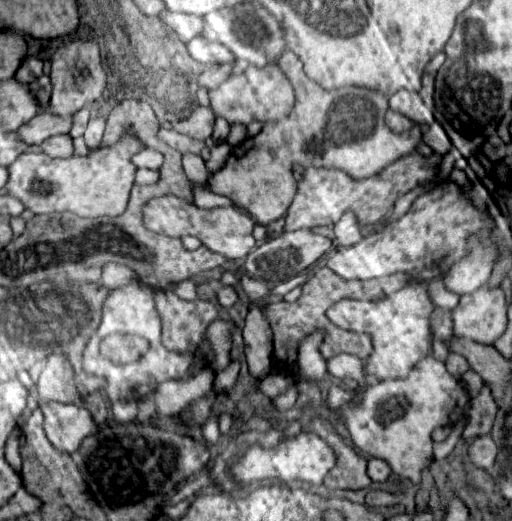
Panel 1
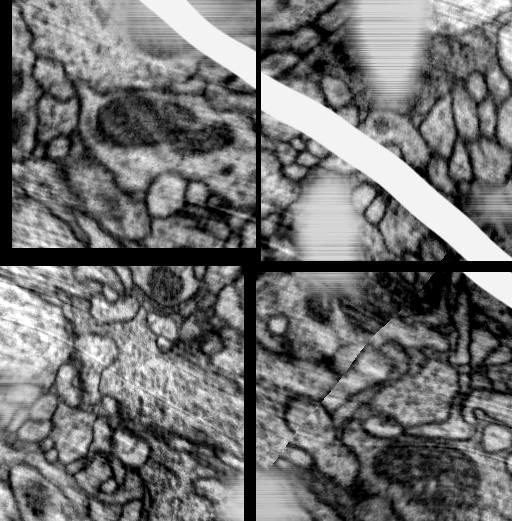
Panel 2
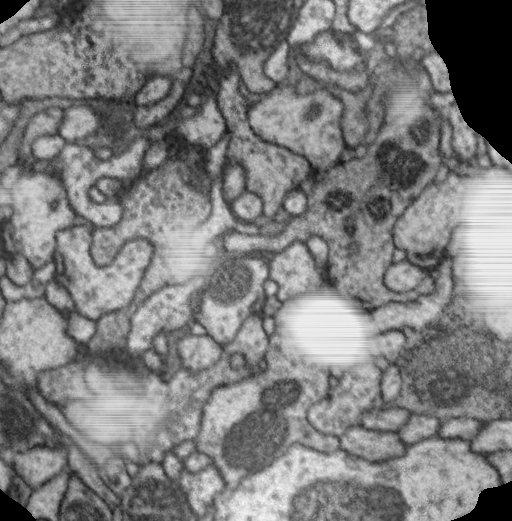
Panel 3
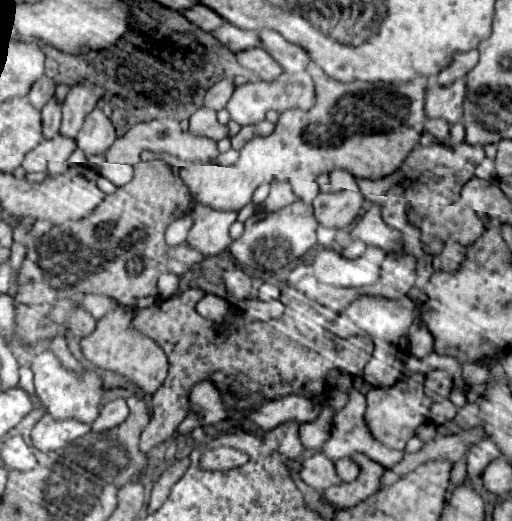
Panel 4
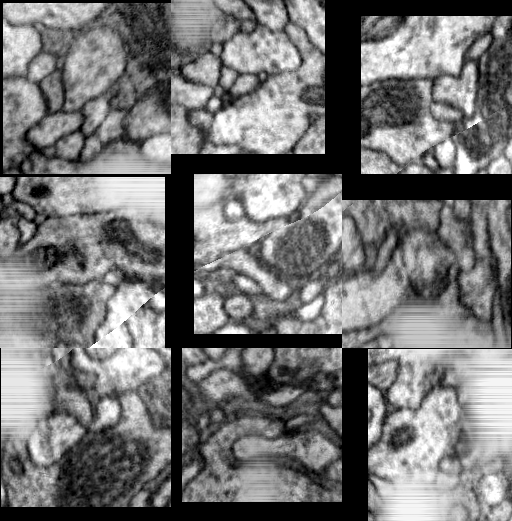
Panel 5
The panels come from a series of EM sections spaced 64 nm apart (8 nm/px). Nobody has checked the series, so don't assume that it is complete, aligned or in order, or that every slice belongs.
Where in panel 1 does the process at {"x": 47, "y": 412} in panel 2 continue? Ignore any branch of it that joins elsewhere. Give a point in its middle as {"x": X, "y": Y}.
{"x": 456, "y": 365}

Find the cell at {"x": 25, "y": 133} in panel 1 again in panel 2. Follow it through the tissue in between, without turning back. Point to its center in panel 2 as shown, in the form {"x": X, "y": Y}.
{"x": 493, "y": 168}

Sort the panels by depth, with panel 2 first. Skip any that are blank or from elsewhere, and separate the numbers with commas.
2, 4, 3, 5, 1

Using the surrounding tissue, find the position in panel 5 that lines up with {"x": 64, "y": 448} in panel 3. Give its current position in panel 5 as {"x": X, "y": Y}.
{"x": 504, "y": 239}

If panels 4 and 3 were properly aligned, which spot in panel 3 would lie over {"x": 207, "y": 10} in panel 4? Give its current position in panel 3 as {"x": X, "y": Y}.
{"x": 449, "y": 437}

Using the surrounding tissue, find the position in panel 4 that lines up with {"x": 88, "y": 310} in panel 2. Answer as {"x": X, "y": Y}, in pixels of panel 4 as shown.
{"x": 391, "y": 276}

